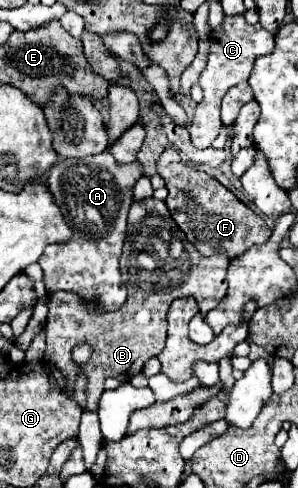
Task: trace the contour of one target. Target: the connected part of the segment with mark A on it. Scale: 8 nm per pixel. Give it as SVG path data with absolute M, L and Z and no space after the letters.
M108 150L80 160L60 160L50 168L50 192L74 234L70 242L46 246L38 260L50 294L56 290L76 292L86 302L92 298L100 300L106 310L116 310L124 304L126 286L120 278L118 260L126 238L126 216L132 204L132 188L140 176L144 176L140 162L118 164Z

